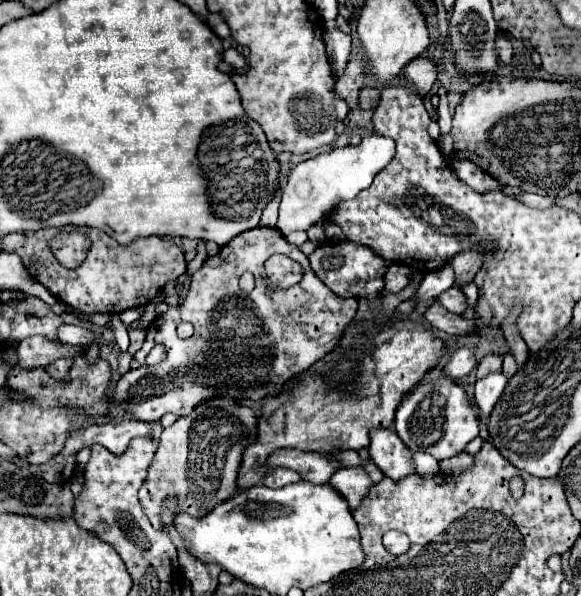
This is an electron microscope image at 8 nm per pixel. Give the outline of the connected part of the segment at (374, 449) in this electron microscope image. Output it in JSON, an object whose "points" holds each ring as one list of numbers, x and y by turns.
{"points":[[373,429,369,455,375,461,375,465,383,471,383,475,393,481,415,473,411,461,413,451,405,447,395,429]]}

